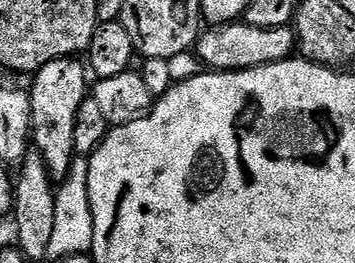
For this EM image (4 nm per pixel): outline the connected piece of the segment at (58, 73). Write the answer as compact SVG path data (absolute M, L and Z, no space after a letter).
M65 58L54 62L46 62L46 66L38 69L31 80L31 139L34 141L35 151L42 154L53 181L59 182L68 175L72 161L76 156L74 150L74 122L78 118L78 106L82 106L82 102L89 95L90 76L85 65L79 59Z

